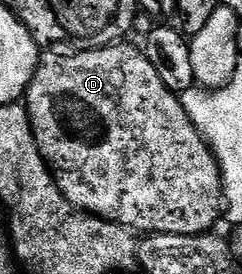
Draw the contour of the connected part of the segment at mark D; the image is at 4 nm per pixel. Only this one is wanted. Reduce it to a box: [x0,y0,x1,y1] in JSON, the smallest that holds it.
[22,43,224,237]

